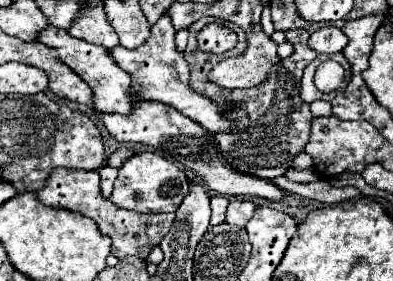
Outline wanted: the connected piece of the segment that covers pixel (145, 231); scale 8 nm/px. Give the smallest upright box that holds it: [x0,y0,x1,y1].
[36,168,174,260]

